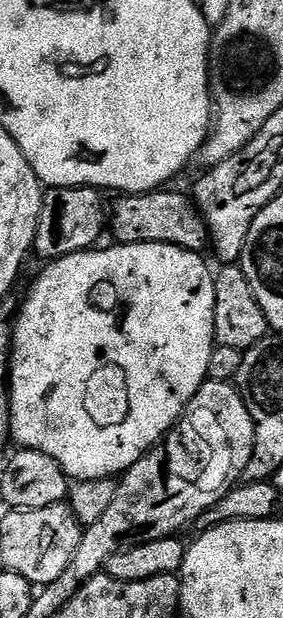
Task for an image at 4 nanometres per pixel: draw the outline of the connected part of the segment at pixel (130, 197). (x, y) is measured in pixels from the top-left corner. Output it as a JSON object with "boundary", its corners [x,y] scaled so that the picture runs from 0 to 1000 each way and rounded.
{"boundary":[[[551,307],[502,314],[435,314],[399,330],[385,369],[428,395],[608,395],[671,408],[728,409],[739,377],[717,348],[671,316],[643,317],[604,307]]]}

